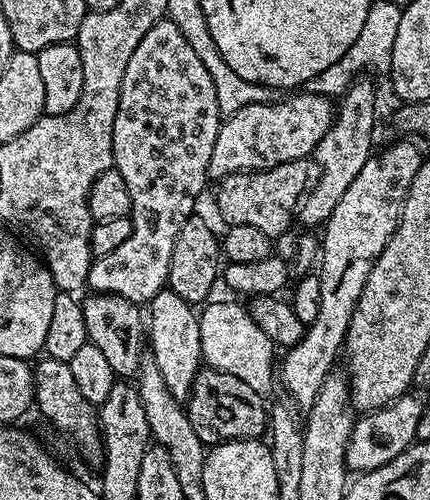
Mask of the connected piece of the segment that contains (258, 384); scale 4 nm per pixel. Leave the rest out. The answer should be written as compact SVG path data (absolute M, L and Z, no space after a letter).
M213 301L205 306L206 310L201 310L198 318L203 362L209 368L219 369L228 375L236 375L236 379L248 383L252 391L263 395L269 394L268 391L273 387L274 381L276 385L274 342L268 339L268 335L254 320L254 314L247 306L245 309L234 301Z

